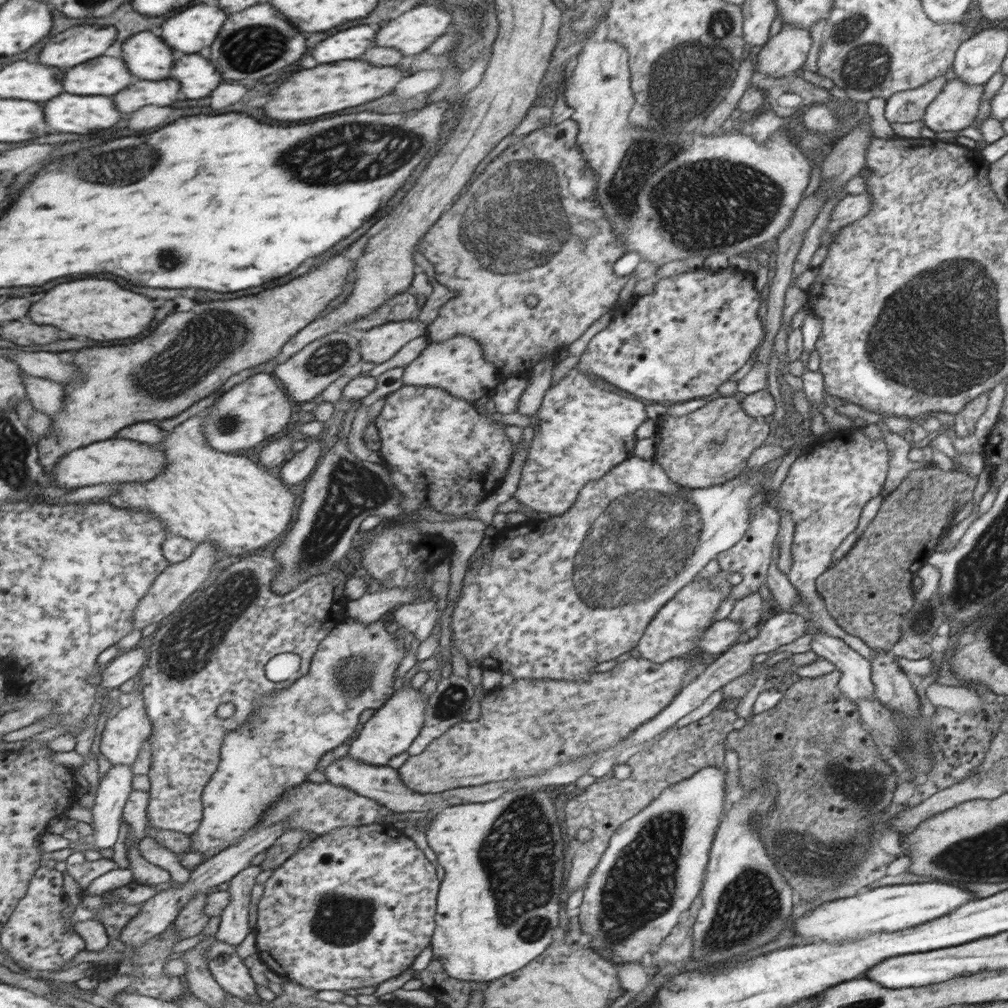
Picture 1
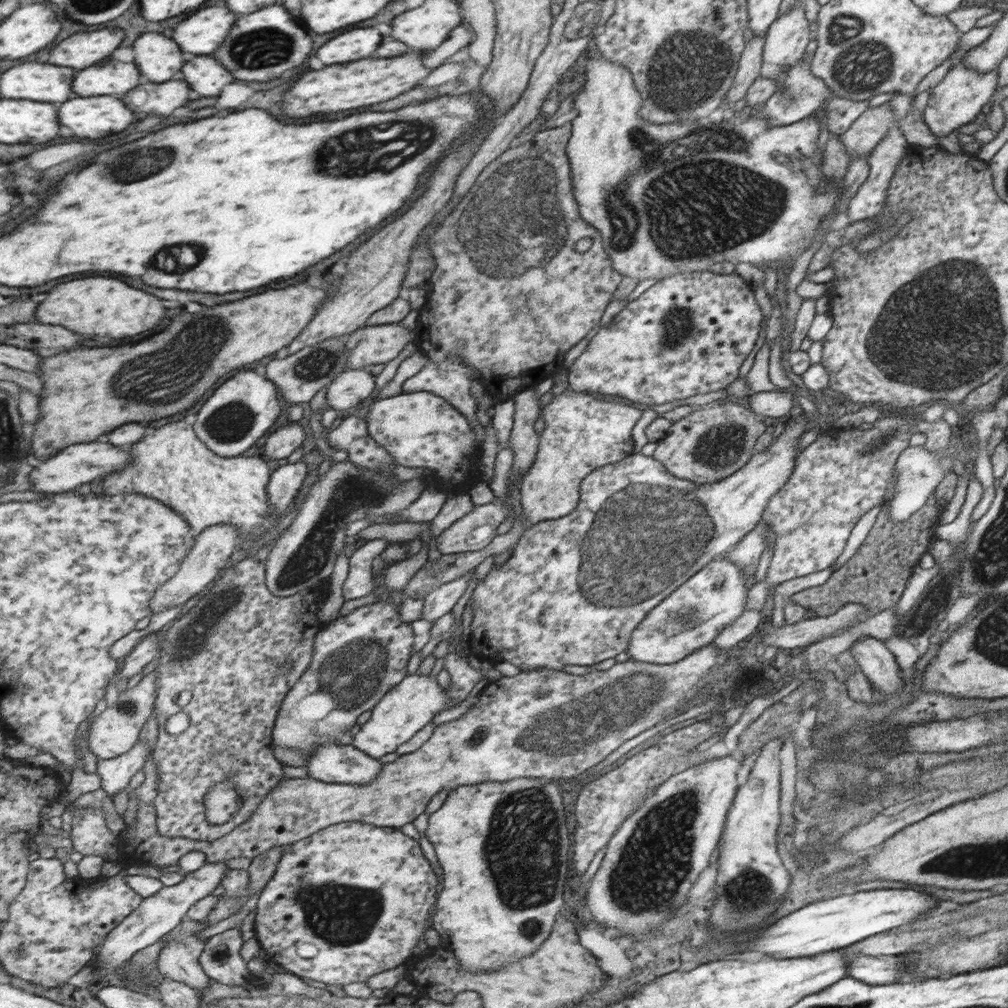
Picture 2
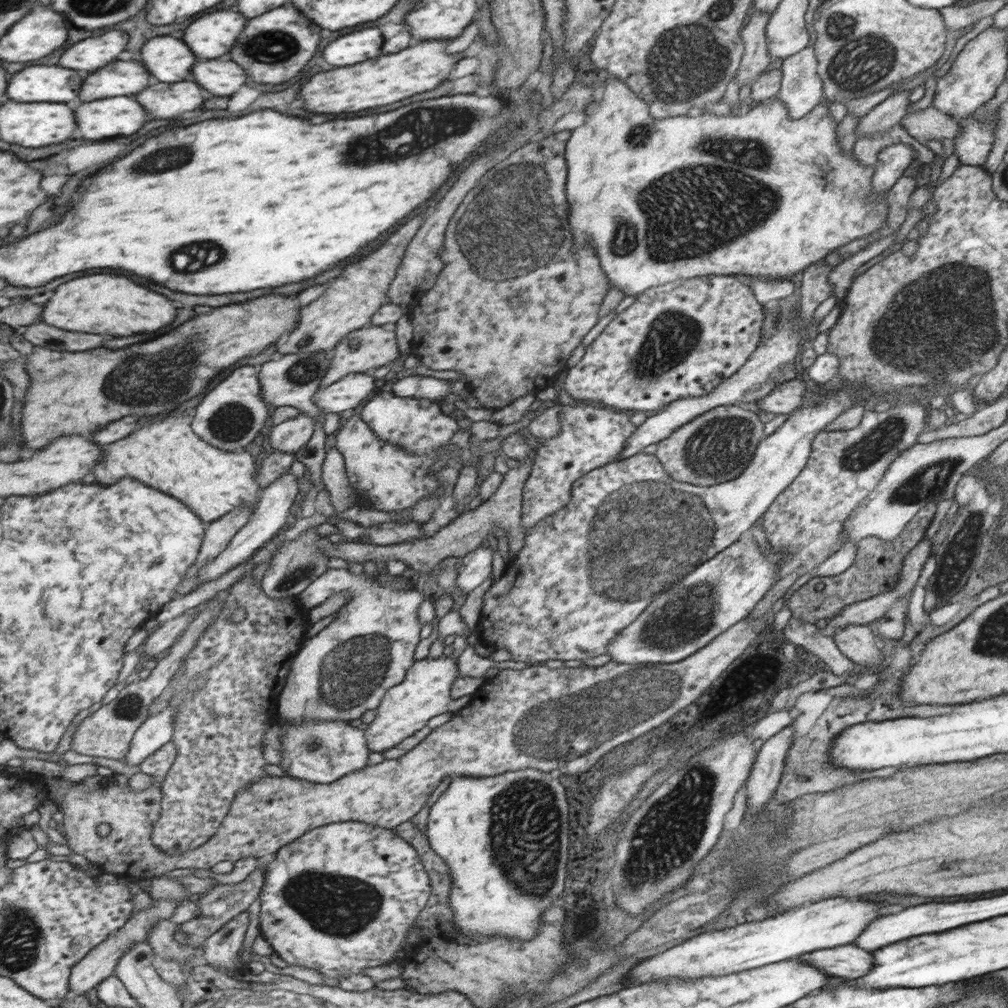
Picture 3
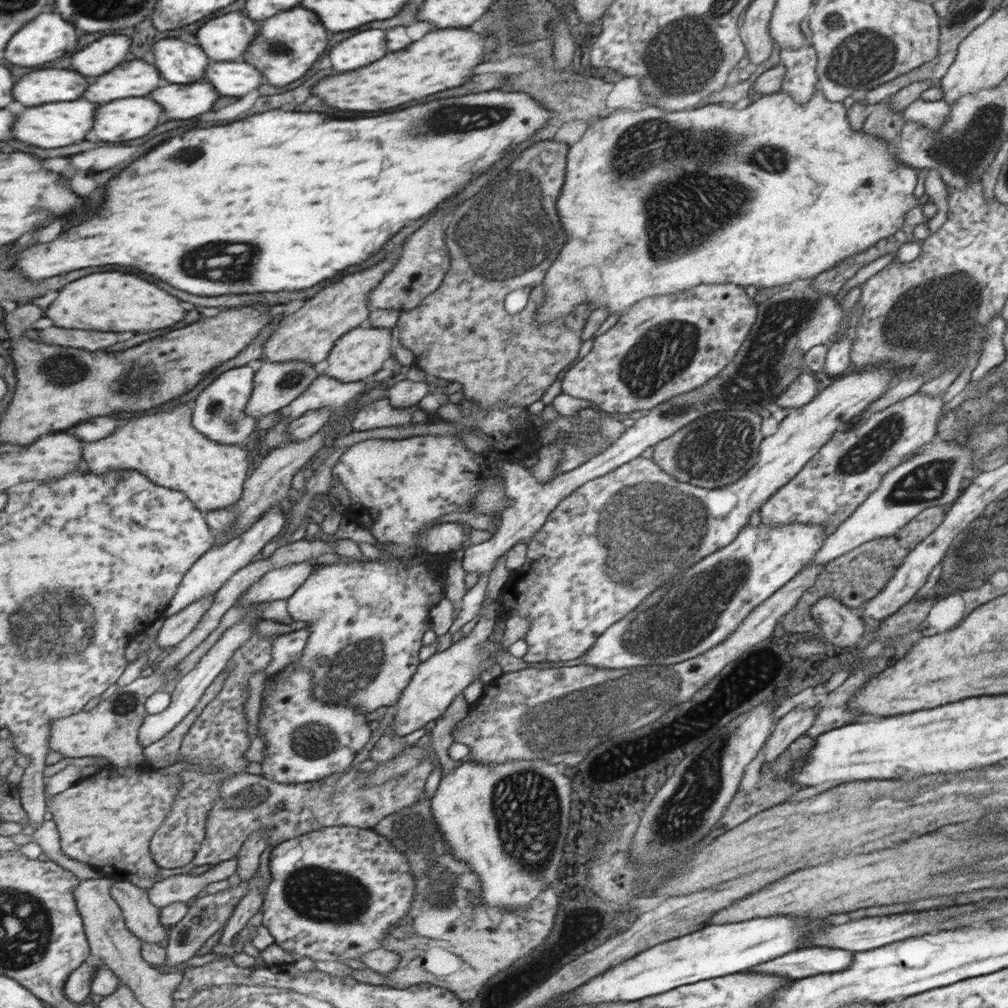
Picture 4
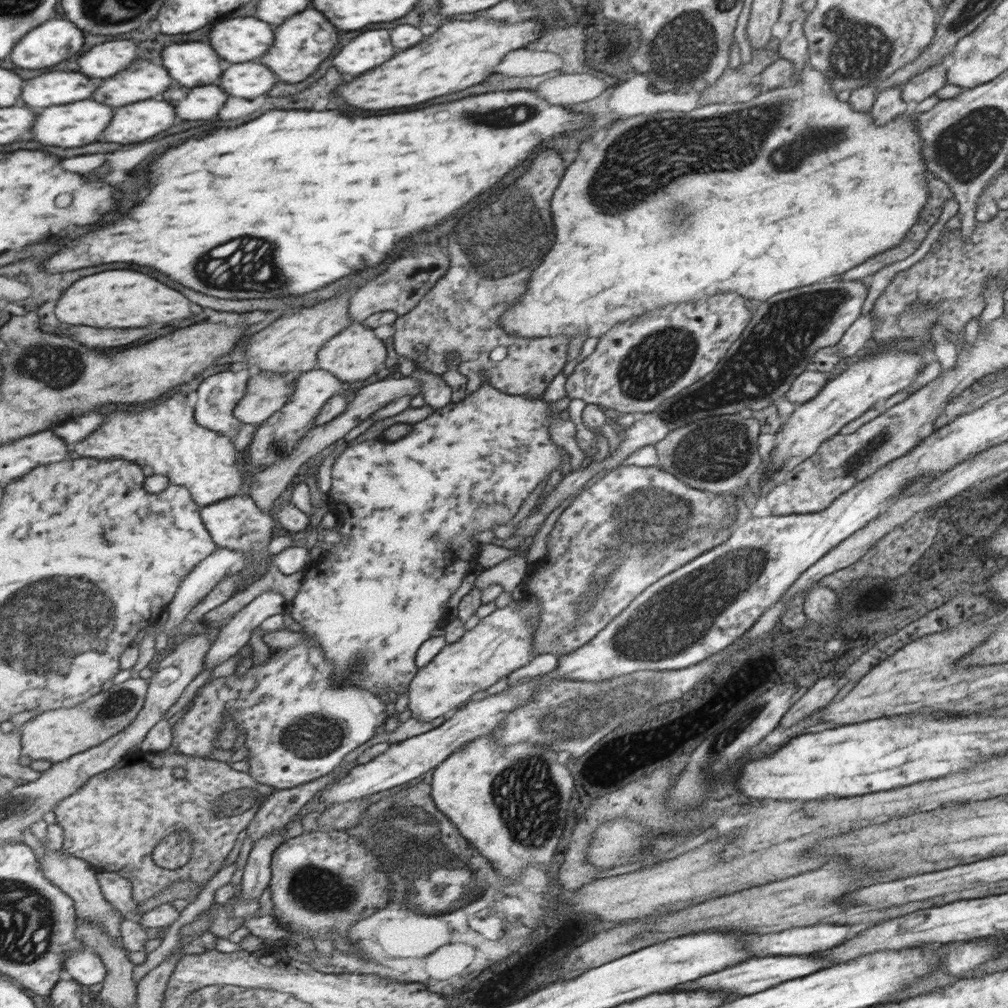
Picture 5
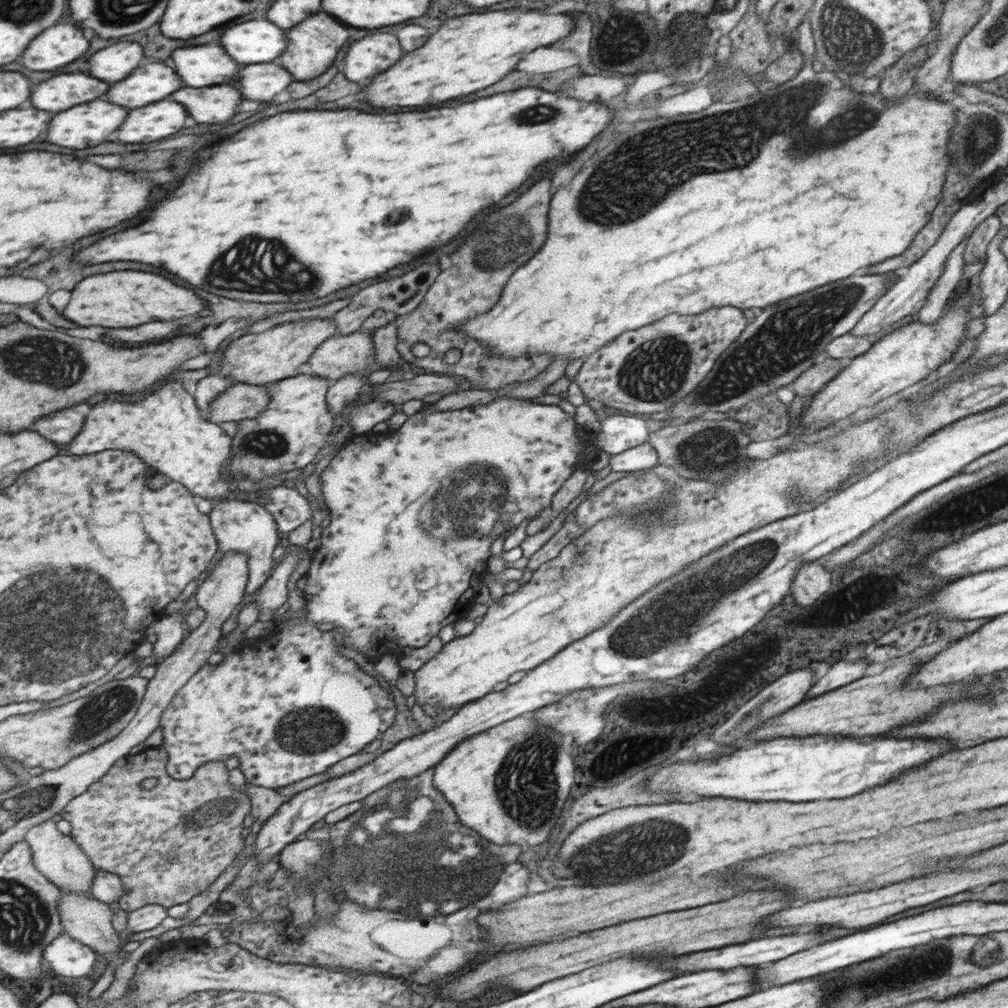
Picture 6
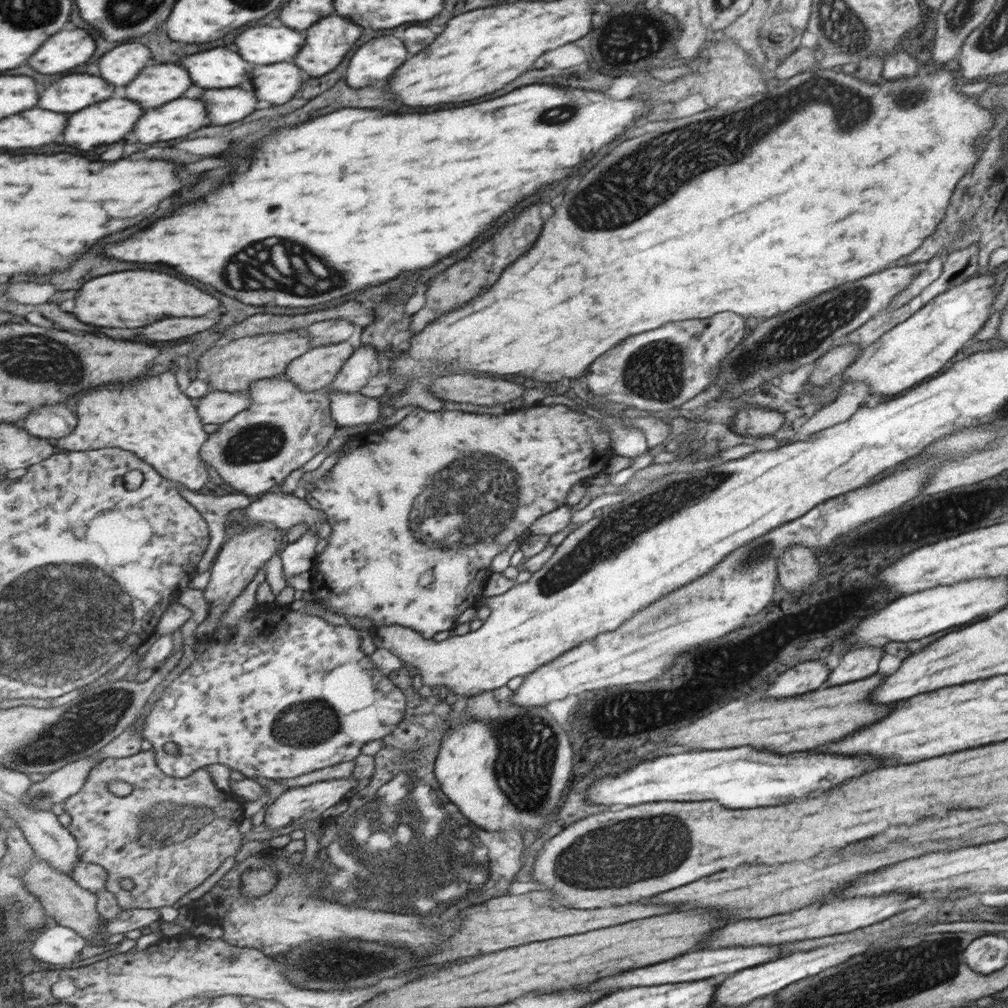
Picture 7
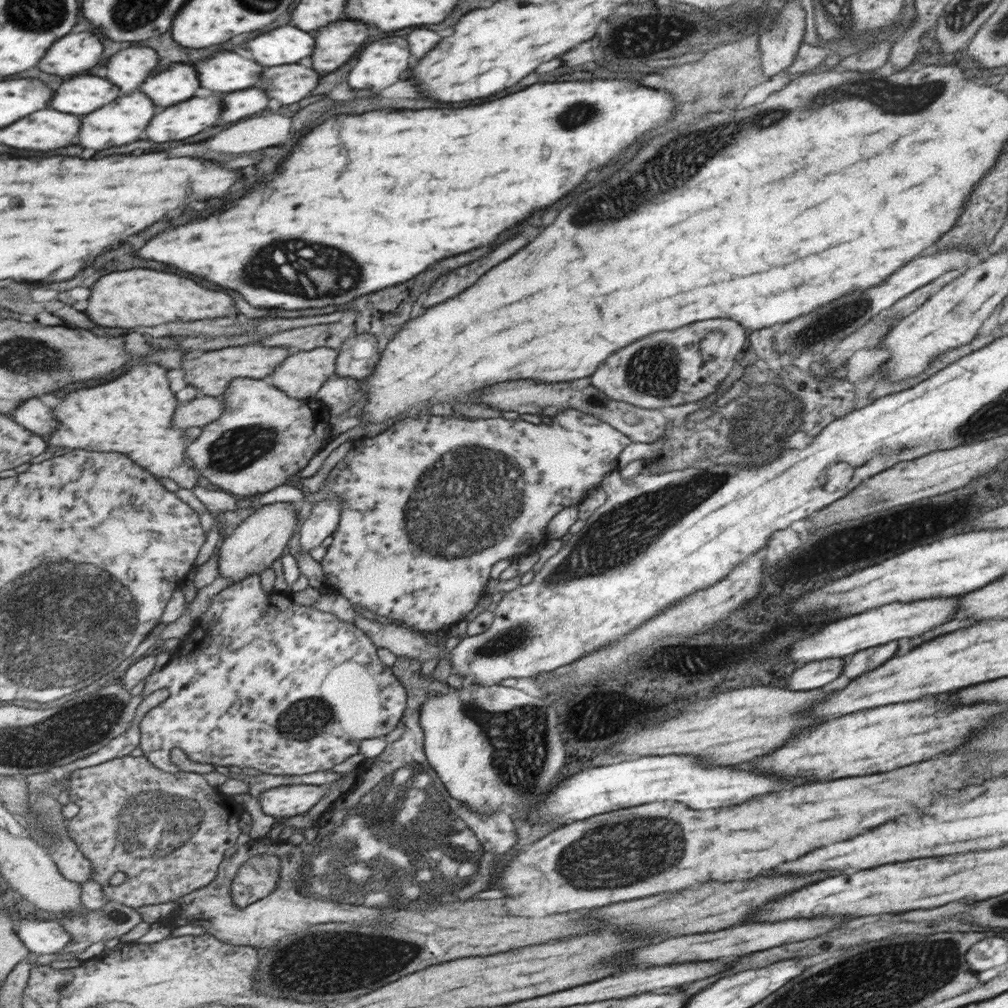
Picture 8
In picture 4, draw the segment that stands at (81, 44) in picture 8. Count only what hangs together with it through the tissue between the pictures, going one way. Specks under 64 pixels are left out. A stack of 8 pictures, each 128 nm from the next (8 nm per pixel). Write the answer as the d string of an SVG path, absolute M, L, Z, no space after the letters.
M41 14L37 16L37 20L31 20L25 28L21 28L17 36L13 36L9 48L5 48L5 58L17 66L43 66L75 50L77 40L79 40L77 28L65 22L65 18L61 18L59 14Z

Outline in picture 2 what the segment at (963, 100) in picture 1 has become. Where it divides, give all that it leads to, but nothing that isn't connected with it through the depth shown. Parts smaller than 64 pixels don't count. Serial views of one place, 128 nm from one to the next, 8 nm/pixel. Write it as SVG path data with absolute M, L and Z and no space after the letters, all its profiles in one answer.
M955 62L943 76L943 80L934 86L929 92L926 101L927 106L922 112L922 122L937 138L957 130L960 126L970 124L977 112L981 112L983 104L989 100L989 96L995 90L995 74L997 68L991 72L973 72L973 68L963 62Z

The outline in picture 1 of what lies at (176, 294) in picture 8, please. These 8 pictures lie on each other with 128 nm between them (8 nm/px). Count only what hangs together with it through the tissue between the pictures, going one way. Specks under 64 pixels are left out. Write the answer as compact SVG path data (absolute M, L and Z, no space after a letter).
M87 278L69 284L59 284L49 292L49 296L45 296L33 306L29 316L35 318L35 324L51 324L65 332L103 342L135 338L145 332L155 318L155 306L153 300L149 300L147 296L129 292L113 280Z

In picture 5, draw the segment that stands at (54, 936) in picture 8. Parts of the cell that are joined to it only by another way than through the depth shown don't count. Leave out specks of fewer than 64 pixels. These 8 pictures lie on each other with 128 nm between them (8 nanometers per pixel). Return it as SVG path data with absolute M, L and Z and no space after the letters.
M87 949L66 961L65 976L85 985L102 984L107 978L107 968L101 956Z

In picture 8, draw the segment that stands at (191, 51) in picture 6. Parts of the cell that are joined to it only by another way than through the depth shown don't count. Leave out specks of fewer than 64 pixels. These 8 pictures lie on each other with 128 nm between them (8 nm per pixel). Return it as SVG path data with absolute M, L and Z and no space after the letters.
M223 50L197 66L201 72L201 86L215 92L235 92L255 86L261 80L263 66L255 60Z

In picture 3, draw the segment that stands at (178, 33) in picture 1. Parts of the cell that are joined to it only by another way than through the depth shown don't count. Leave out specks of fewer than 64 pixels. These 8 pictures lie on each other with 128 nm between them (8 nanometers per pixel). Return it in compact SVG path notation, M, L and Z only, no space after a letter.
M231 10L205 14L185 30L185 42L199 58L219 58L233 48L245 28L245 20L243 14Z

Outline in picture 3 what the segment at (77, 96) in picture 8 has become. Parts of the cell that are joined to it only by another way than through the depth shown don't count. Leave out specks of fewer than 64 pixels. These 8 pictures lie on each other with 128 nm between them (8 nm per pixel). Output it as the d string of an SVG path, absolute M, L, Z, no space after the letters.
M29 66L13 76L9 82L9 96L17 102L71 102L83 80L75 70L61 66Z

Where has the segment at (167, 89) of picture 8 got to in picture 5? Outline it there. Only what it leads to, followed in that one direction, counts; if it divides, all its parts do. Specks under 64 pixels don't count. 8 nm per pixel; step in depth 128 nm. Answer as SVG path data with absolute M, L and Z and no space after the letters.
M137 60L137 64L121 72L121 76L105 80L97 90L97 96L93 98L109 106L125 106L163 94L171 84L173 78L169 76L165 66L155 66L147 60Z

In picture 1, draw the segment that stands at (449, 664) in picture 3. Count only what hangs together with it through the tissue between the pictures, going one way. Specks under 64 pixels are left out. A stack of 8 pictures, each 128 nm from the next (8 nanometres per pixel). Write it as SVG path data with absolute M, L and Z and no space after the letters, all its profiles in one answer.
M411 684L401 686L373 713L370 718L358 729L357 736L350 745L349 756L353 760L364 761L365 764L387 766L387 762L408 750L418 735L424 722L425 700L419 694L419 688L412 688Z

